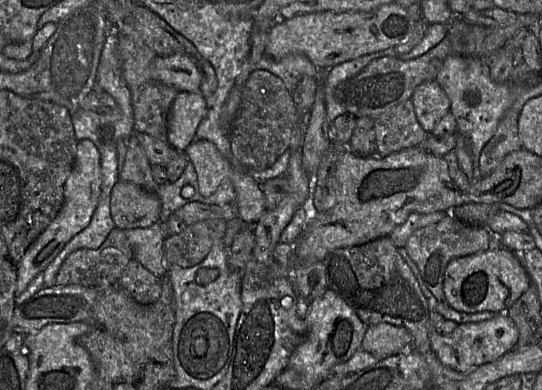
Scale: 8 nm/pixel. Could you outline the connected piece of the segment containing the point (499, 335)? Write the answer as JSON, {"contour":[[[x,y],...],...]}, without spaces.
{"contour":[[[506,312],[489,320],[459,324],[448,335],[438,334],[434,327],[431,323],[429,339],[433,352],[441,363],[460,372],[470,371],[498,359],[514,349],[519,339],[518,328]]]}

